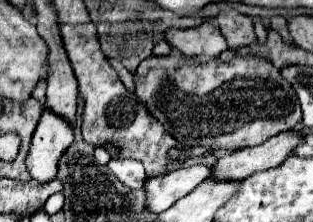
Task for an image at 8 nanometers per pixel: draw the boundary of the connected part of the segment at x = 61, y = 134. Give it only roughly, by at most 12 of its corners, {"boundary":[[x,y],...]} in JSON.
{"boundary":[[44,109],[26,169],[46,183],[72,141],[70,123]]}

